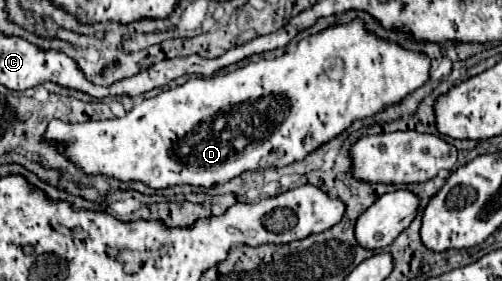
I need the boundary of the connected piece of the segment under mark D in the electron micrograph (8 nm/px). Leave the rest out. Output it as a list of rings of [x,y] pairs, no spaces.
[[[353,18],[345,24],[331,24],[309,40],[301,40],[295,52],[285,52],[279,58],[261,58],[233,72],[191,78],[177,88],[163,90],[135,104],[123,118],[83,124],[51,120],[45,138],[63,142],[63,154],[77,162],[87,174],[105,174],[121,182],[141,180],[151,188],[175,184],[207,188],[227,182],[247,170],[277,168],[303,160],[317,146],[341,134],[353,120],[373,116],[381,108],[401,102],[407,94],[423,86],[429,78],[429,68],[431,60],[427,54],[383,40],[367,30],[361,18]]]

